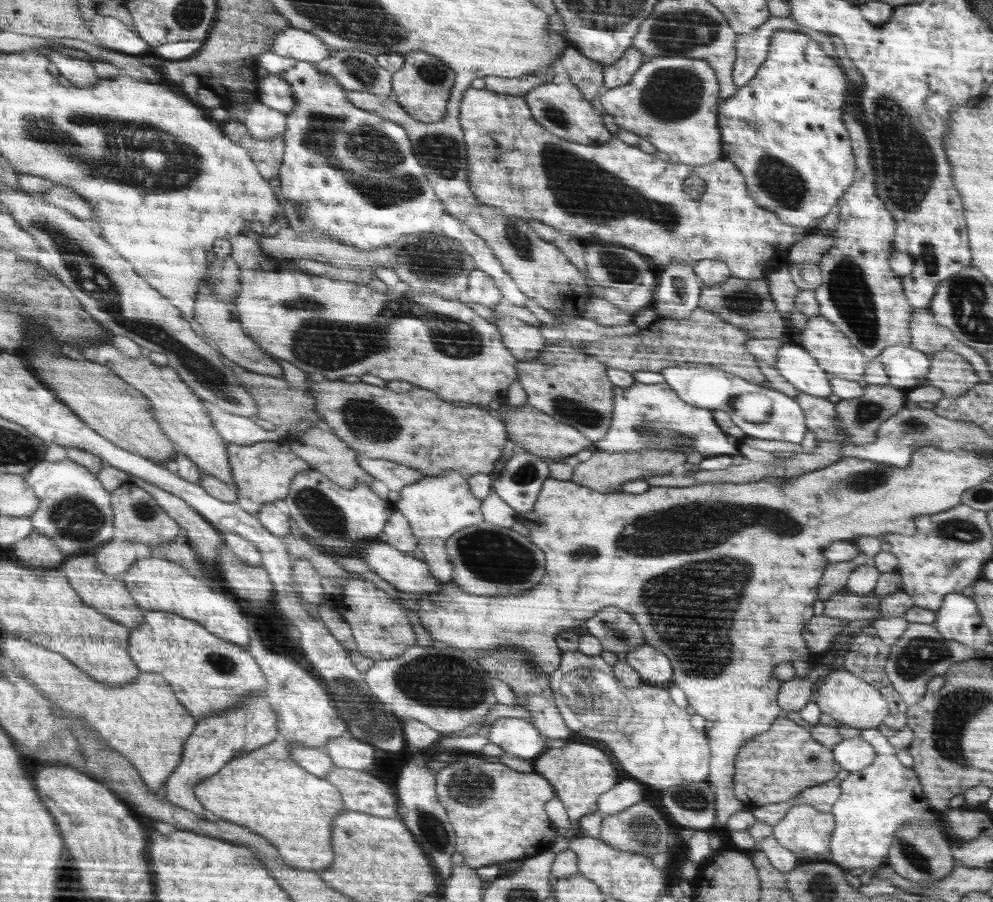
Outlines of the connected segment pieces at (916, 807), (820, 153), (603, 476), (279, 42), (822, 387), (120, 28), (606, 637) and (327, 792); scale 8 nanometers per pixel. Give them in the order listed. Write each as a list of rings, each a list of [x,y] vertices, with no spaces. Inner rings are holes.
[[[867,728],[860,729],[859,738],[869,742],[872,748],[875,748],[876,758],[870,766],[860,772],[849,773],[848,777],[841,781],[841,795],[833,804],[831,811],[836,820],[836,826],[832,833],[832,856],[830,862],[836,863],[847,872],[853,868],[862,867],[866,870],[885,866],[890,858],[892,840],[895,839],[895,833],[900,828],[904,828],[904,824],[922,824],[922,822],[936,824],[938,830],[947,837],[950,844],[962,844],[964,841],[958,839],[956,833],[952,833],[952,829],[944,821],[942,812],[936,811],[928,802],[928,799],[925,798],[922,782],[915,773],[915,769],[902,766],[902,763],[898,762],[898,758],[896,758],[896,751],[898,750],[894,745],[888,744],[887,737],[877,728]]]
[[[777,30],[770,43],[767,59],[760,65],[755,77],[740,87],[736,94],[723,99],[720,105],[720,132],[724,132],[724,158],[730,160],[743,173],[747,183],[747,193],[755,200],[760,208],[766,208],[776,213],[780,220],[810,230],[810,224],[816,218],[826,216],[834,204],[838,204],[841,196],[847,192],[851,184],[855,182],[855,155],[854,146],[851,144],[851,136],[848,133],[846,122],[842,119],[846,114],[846,86],[849,80],[843,70],[836,64],[834,57],[827,56],[820,43],[810,39],[805,33],[798,30]]]
[[[604,449],[594,450],[589,460],[582,461],[573,468],[572,484],[586,486],[601,493],[619,493],[622,492],[622,485],[633,480],[646,480],[650,476],[662,476],[662,474],[671,474],[672,468],[680,466],[686,462],[683,449],[675,452],[669,449],[642,449],[638,452],[610,452]]]
[[[292,26],[275,33],[273,40],[269,42],[269,50],[294,60],[315,64],[321,64],[332,54],[321,38]]]
[[[784,343],[780,346],[775,368],[787,382],[804,394],[826,399],[833,394],[830,375],[801,345]]]
[[[97,14],[92,18],[92,24],[95,35],[103,42],[105,48],[135,56],[153,52],[150,43],[120,18]]]
[[[605,606],[585,622],[586,630],[595,636],[603,650],[629,653],[646,643],[640,625],[619,606]]]
[[[277,738],[263,747],[236,757],[218,774],[196,785],[195,789],[196,796],[206,808],[209,808],[210,812],[263,836],[264,840],[275,845],[279,855],[289,866],[320,872],[334,862],[335,853],[334,846],[331,844],[330,826],[332,826],[332,820],[336,820],[336,816],[347,811],[342,794],[331,781],[310,774],[305,768],[296,764],[290,758],[286,740]]]

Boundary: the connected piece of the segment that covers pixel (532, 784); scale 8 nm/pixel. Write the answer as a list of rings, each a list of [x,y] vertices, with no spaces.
[[[456,761],[437,772],[434,783],[437,799],[446,809],[455,833],[455,851],[464,856],[464,861],[470,868],[529,859],[552,850],[556,842],[556,832],[552,830],[552,822],[544,812],[544,804],[553,798],[555,789],[550,781],[544,780],[544,776],[522,774],[502,762],[470,766],[468,762]]]

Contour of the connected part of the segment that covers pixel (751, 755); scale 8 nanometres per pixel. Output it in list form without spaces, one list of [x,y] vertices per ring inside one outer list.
[[[780,717],[772,728],[748,739],[735,756],[735,796],[743,808],[752,812],[754,807],[793,799],[805,788],[836,778],[841,769],[831,749],[818,744],[806,727]]]

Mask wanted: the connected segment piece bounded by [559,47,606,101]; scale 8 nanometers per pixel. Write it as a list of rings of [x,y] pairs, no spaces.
[[[568,47],[559,56],[560,64],[568,73],[568,80],[581,90],[586,98],[591,101],[595,88],[602,85],[602,72],[605,64],[586,58],[577,48]]]

